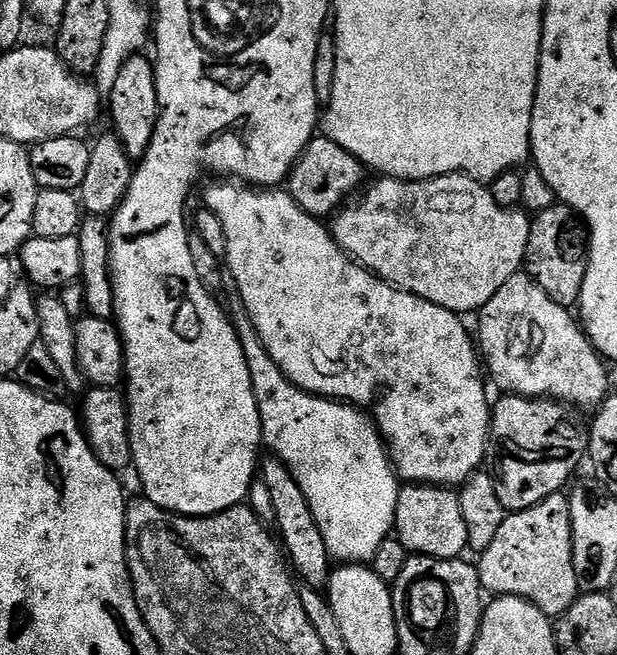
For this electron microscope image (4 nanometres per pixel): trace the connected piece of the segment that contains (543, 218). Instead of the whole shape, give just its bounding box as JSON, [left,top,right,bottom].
[524,202,590,310]

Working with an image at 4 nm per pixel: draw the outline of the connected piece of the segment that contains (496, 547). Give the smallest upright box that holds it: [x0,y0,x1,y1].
[479,491,581,618]

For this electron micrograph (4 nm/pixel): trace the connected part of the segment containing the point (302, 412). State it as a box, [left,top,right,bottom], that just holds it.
[219,274,402,561]

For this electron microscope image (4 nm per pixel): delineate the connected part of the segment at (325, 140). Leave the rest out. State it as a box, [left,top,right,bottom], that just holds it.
[286,134,366,218]

